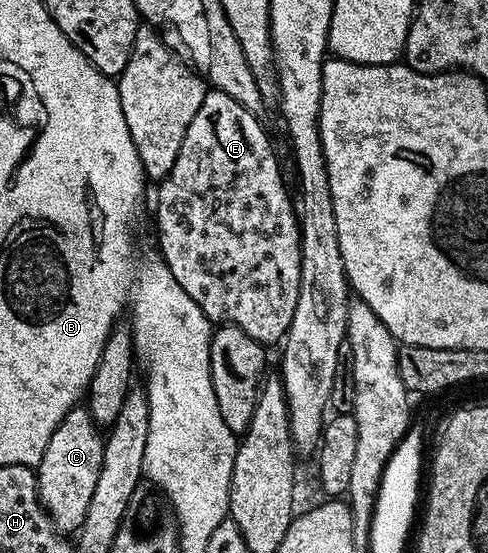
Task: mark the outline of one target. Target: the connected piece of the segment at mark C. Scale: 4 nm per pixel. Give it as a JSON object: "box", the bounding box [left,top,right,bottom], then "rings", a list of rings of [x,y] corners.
{"box":[37,407,104,534],"rings":[[[76,407],[70,409],[65,415],[65,419],[55,428],[53,435],[49,439],[49,447],[37,466],[37,488],[39,499],[47,516],[50,517],[52,525],[60,534],[74,534],[83,528],[83,520],[89,507],[89,499],[93,499],[93,487],[97,487],[97,475],[103,466],[103,443],[104,438],[99,437],[100,430],[91,419],[91,414],[86,408]]]}

